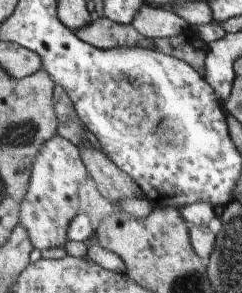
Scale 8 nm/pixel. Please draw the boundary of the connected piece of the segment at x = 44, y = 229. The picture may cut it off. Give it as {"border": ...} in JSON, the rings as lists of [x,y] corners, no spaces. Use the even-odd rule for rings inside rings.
{"border":[[[52,137],[50,141],[42,143],[32,163],[32,175],[28,181],[28,191],[24,201],[20,203],[20,223],[32,245],[36,249],[52,249],[65,247],[68,243],[68,225],[77,215],[78,187],[84,183],[88,172],[77,145],[60,137]]]}

